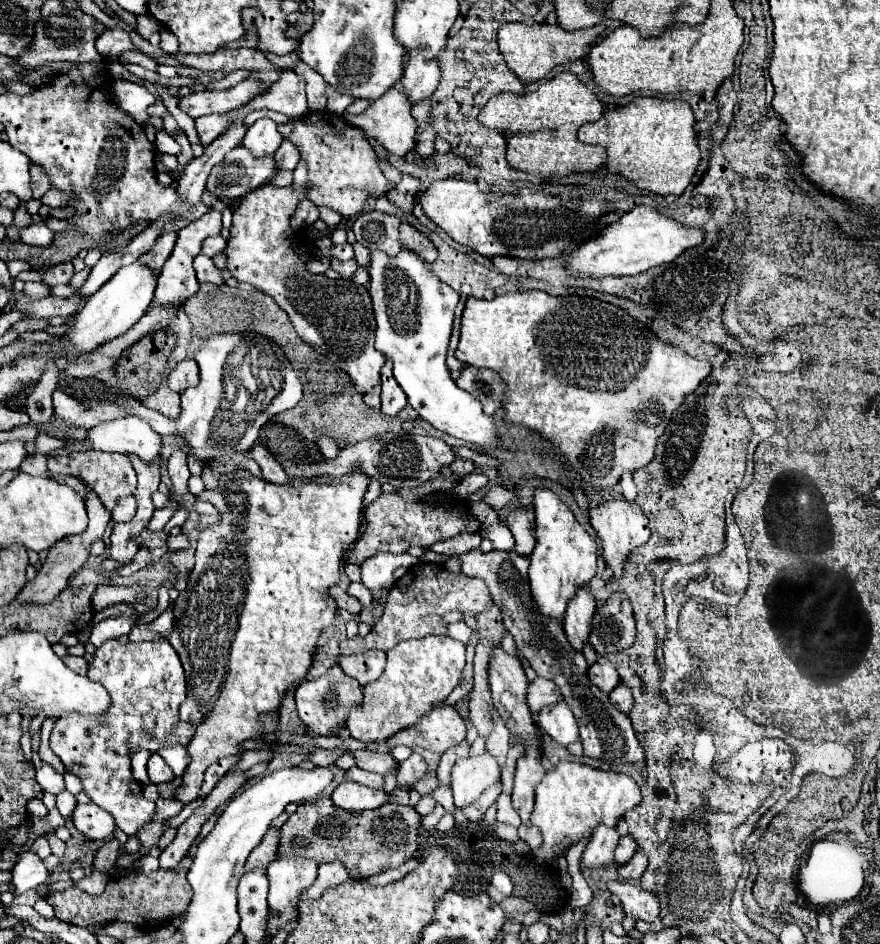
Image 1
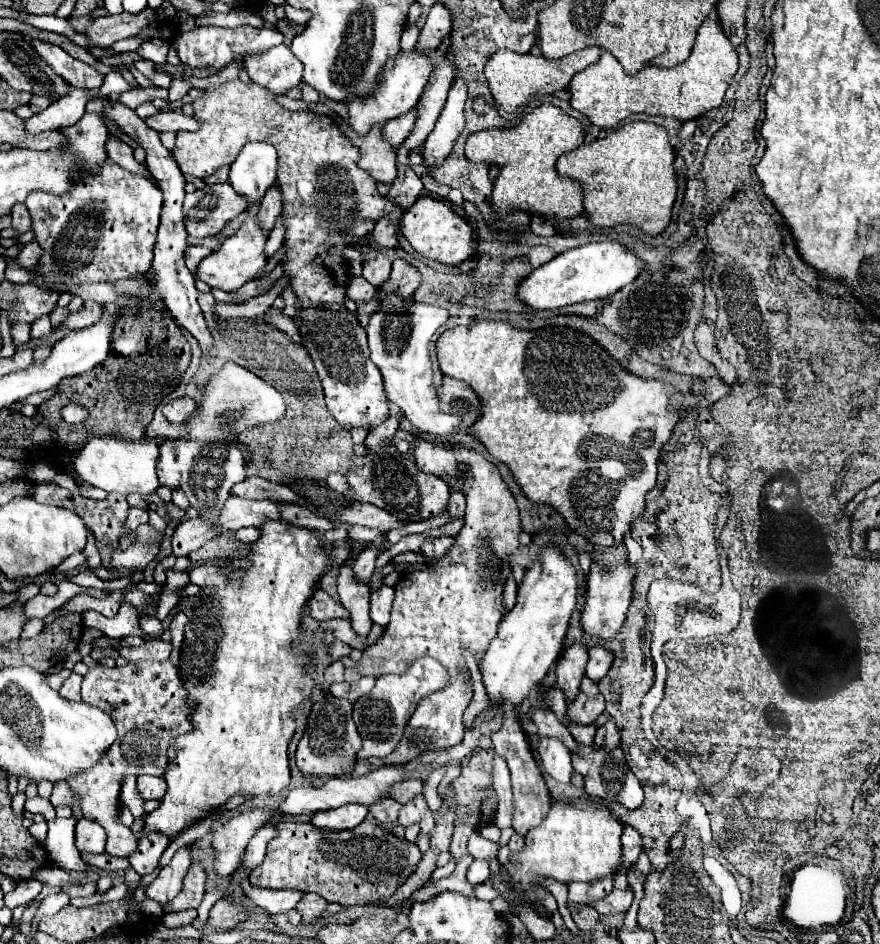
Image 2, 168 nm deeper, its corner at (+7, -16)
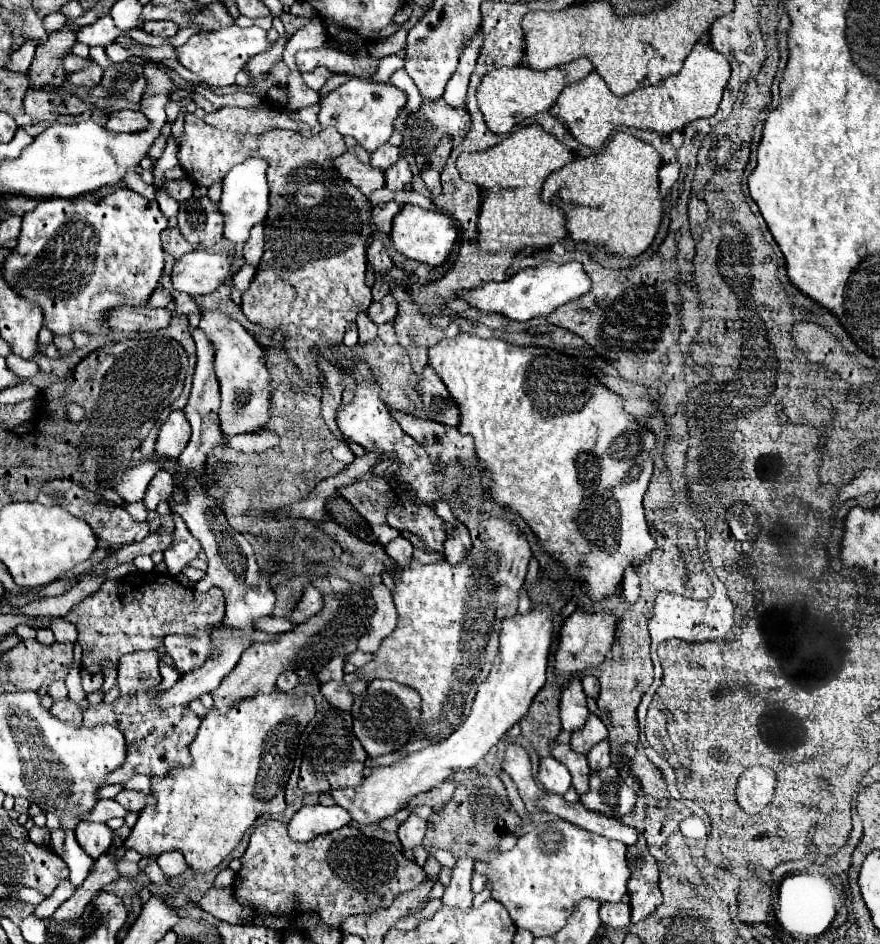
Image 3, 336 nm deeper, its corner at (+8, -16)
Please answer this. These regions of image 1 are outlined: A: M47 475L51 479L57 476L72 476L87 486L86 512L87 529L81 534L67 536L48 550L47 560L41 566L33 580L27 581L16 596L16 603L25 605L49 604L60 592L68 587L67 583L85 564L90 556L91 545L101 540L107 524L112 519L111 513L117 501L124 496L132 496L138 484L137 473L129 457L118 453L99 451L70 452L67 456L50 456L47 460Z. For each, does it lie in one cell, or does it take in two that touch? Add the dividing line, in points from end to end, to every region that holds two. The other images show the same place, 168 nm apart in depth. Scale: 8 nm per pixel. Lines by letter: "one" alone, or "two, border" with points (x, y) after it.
A: two, border (88, 490), (93, 492), (110, 513)

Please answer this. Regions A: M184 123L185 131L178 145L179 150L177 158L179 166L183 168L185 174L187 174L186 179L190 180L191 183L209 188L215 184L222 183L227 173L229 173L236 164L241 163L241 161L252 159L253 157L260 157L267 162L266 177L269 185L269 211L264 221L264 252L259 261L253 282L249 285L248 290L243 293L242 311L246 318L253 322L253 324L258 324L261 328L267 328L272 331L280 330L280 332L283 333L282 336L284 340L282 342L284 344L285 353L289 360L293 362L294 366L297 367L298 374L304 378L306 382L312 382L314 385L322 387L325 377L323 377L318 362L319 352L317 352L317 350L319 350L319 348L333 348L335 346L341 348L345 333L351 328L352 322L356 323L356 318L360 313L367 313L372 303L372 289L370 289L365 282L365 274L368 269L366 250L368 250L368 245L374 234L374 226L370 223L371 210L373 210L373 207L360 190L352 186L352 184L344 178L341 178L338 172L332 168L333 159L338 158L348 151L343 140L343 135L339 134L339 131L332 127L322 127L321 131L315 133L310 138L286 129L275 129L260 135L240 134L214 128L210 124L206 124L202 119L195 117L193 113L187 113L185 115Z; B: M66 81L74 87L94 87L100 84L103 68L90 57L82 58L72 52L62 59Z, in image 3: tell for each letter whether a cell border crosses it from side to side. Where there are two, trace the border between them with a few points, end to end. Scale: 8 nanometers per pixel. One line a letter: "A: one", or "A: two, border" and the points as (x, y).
A: one
B: two, border (92, 59), (81, 69), (66, 74)

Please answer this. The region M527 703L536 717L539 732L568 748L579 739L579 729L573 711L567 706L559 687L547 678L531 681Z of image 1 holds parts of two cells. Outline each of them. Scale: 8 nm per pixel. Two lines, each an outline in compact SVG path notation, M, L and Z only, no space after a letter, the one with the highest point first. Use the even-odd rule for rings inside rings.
M538 677L531 681L527 693L527 703L532 715L537 717L538 712L545 707L552 707L553 704L562 703L563 695L559 687L547 678Z
M565 701L541 709L536 720L539 732L547 734L563 748L568 748L579 739L575 716Z

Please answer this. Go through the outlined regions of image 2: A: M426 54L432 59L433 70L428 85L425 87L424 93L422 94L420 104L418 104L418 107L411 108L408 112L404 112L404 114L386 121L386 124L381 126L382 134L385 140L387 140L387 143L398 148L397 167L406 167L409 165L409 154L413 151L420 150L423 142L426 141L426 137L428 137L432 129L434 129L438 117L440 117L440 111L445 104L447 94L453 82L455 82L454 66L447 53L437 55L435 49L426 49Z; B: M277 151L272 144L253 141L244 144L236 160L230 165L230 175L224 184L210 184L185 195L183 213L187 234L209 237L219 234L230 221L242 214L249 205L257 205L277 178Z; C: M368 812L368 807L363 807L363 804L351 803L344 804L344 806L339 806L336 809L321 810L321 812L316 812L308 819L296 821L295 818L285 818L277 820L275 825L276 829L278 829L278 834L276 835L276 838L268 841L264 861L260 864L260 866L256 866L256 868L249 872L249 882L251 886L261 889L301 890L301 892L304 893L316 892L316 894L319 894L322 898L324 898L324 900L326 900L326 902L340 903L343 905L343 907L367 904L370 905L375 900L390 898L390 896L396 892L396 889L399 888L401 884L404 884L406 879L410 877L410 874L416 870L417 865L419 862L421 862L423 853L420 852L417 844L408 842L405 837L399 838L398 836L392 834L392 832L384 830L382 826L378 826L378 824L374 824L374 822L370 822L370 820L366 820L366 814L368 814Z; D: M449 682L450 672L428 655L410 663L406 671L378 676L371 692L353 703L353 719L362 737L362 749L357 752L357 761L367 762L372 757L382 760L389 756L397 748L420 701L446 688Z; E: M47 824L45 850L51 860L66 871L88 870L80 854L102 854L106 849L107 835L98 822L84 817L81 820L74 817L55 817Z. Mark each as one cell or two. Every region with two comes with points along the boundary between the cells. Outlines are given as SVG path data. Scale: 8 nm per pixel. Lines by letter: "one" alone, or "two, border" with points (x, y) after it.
A: two, border (418, 107), (413, 127), (398, 148)
B: two, border (228, 180), (229, 184), (249, 204)
C: two, border (308, 819), (316, 827), (328, 827), (330, 829), (350, 829), (365, 819)
D: one
E: two, border (77, 820), (74, 827), (74, 845), (80, 853)

